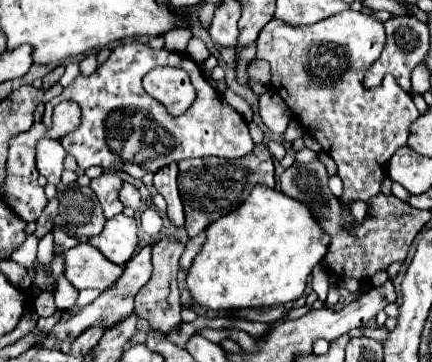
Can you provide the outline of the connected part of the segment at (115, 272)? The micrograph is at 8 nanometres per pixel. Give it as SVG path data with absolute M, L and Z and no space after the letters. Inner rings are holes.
M87 242L61 252L65 256L65 276L75 288L107 290L123 274L123 266L105 260L105 256Z

